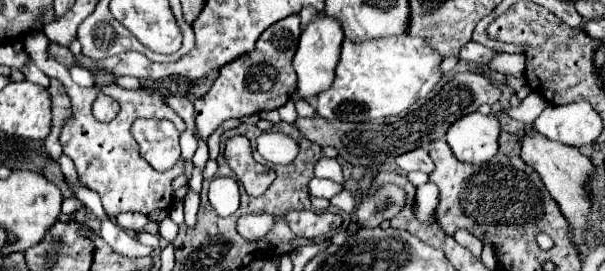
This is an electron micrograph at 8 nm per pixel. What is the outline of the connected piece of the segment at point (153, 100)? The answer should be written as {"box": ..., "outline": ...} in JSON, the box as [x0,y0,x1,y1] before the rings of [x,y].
{"box":[25,34,187,218],"outline":[[[31,34],[25,40],[25,50],[29,52],[37,68],[41,68],[51,78],[57,78],[65,86],[65,92],[71,98],[71,114],[65,118],[59,142],[63,146],[63,152],[73,160],[79,182],[85,188],[99,194],[103,208],[111,218],[115,218],[121,212],[149,214],[153,210],[169,210],[175,202],[171,182],[179,174],[183,174],[183,159],[181,157],[167,172],[155,172],[149,164],[145,164],[145,160],[141,160],[141,156],[137,156],[137,144],[133,144],[131,124],[135,118],[165,118],[165,120],[171,120],[177,126],[177,130],[183,133],[187,128],[183,118],[177,116],[169,106],[165,106],[159,96],[151,96],[147,90],[125,90],[125,88],[113,86],[113,88],[105,88],[103,94],[107,94],[119,104],[119,114],[109,124],[95,120],[91,114],[91,104],[95,102],[99,92],[93,92],[93,88],[83,88],[75,84],[69,76],[69,70],[61,68],[61,64],[57,64],[57,60],[53,60],[47,54],[47,48],[49,48],[49,40],[45,34]]]}

